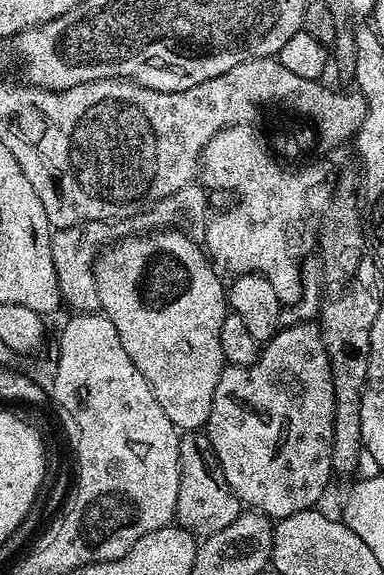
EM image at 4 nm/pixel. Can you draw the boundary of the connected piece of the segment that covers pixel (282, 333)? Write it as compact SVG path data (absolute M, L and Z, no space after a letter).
M305 322L296 325L279 327L278 332L261 345L258 361L248 366L226 366L220 374L220 382L216 382L216 394L212 398L212 410L204 432L210 438L210 445L224 470L224 478L230 489L237 494L247 509L261 512L275 521L288 518L297 512L308 512L326 492L332 477L332 426L334 425L334 379L330 369L330 359L326 353L326 341L322 339L322 329L317 323Z

